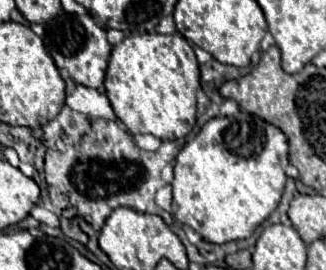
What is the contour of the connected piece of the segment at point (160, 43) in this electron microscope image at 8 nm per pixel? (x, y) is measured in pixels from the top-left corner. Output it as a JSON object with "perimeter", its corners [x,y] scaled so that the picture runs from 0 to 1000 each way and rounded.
{"perimeter":[[[402,130],[347,174],[322,270],[322,337],[359,441],[402,500],[463,493],[494,522],[567,507],[598,463],[610,241],[574,144],[531,130]]]}

